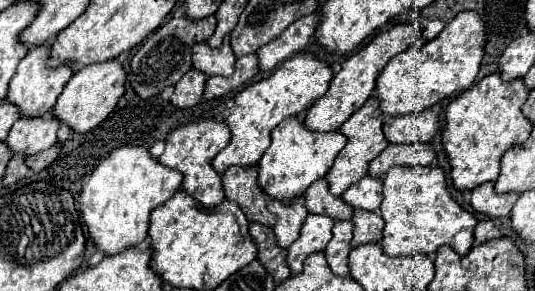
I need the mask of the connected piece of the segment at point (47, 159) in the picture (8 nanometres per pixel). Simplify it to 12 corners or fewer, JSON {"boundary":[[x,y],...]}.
{"boundary":[[59,146],[27,158],[27,166],[39,174],[57,156]]}

